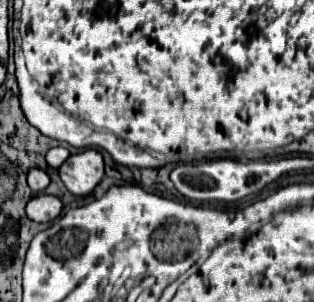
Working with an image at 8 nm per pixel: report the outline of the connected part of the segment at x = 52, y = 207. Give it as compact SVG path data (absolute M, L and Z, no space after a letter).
M35 195L27 207L25 207L25 213L31 221L37 221L37 223L49 223L53 219L59 217L61 213L61 201L55 197L55 195Z

